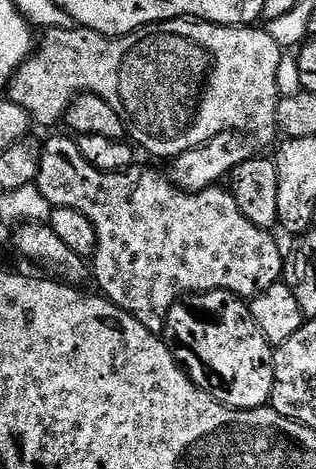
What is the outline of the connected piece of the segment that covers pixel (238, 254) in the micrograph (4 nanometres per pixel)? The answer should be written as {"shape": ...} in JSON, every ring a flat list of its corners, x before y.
{"shape":[[73,136,54,137,48,140,42,147,42,162,38,172,36,182,38,190,47,197,51,206,67,205,70,209,75,209,76,214,83,218,89,218,90,224,93,225,93,231,97,237,97,245,92,252,92,277,98,280,98,285,106,300,111,301,114,305,119,305,126,313,136,318,141,325,148,327,148,331,161,334,166,327,166,316,168,311,183,295,192,293,208,293,212,289,225,289,226,292,235,294,243,299,253,299,257,293,263,293,268,287,279,284,280,278,284,273,284,252,278,246,278,241,273,236,273,232,256,227,256,223,249,221,240,211,236,203,233,192,222,190,222,187,205,189,199,193,188,193,185,189,179,189,165,174,150,175,144,181,144,173,138,167,126,168,122,172,102,172,95,166,90,165,82,157,78,150,78,142]]}

